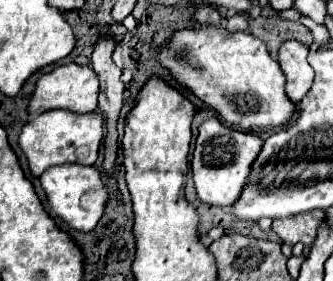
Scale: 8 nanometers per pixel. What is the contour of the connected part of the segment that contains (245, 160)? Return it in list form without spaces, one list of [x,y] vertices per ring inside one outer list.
[[[210,118],[202,122],[198,128],[196,148],[192,154],[192,176],[198,198],[212,206],[226,206],[226,208],[234,206],[234,202],[240,198],[248,182],[250,168],[256,156],[260,154],[260,150],[262,150],[260,136],[228,128],[218,118]]]

